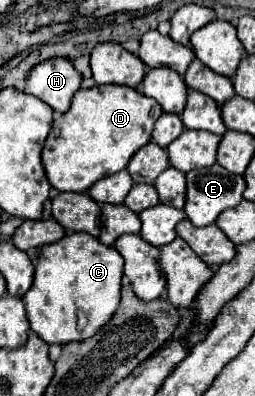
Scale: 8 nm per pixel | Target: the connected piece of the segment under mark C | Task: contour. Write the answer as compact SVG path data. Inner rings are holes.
M66 234L56 244L48 244L42 250L28 252L34 264L32 288L24 294L24 304L32 330L48 344L68 344L92 338L116 312L120 302L120 280L124 274L124 260L112 248L100 244L98 238L90 234Z

